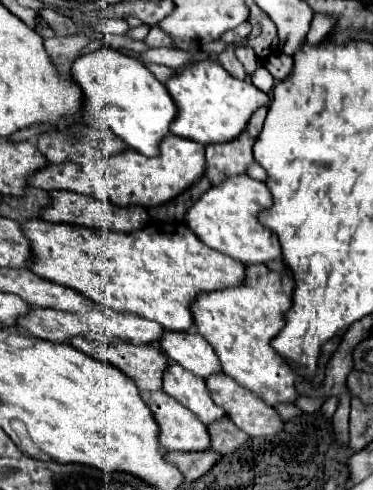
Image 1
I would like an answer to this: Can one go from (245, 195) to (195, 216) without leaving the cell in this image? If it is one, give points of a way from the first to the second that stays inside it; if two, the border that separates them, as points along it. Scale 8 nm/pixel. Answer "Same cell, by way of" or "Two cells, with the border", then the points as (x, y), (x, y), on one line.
Same cell, by way of (241, 202), (209, 209)

